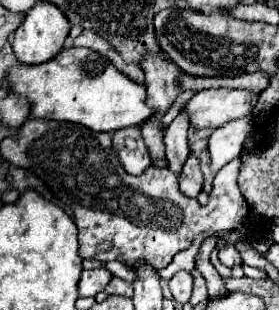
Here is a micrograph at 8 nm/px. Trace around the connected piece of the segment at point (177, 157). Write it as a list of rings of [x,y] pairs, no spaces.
[[[182,107],[180,113],[174,117],[174,121],[172,121],[172,123],[168,125],[168,129],[164,131],[166,159],[168,159],[168,163],[170,163],[168,169],[170,169],[172,173],[176,173],[176,175],[180,175],[182,165],[184,165],[184,161],[186,161],[186,157],[188,157],[188,151],[190,151],[188,139],[186,139],[188,127],[190,127],[190,123],[188,123],[188,113],[186,113],[186,109]]]

